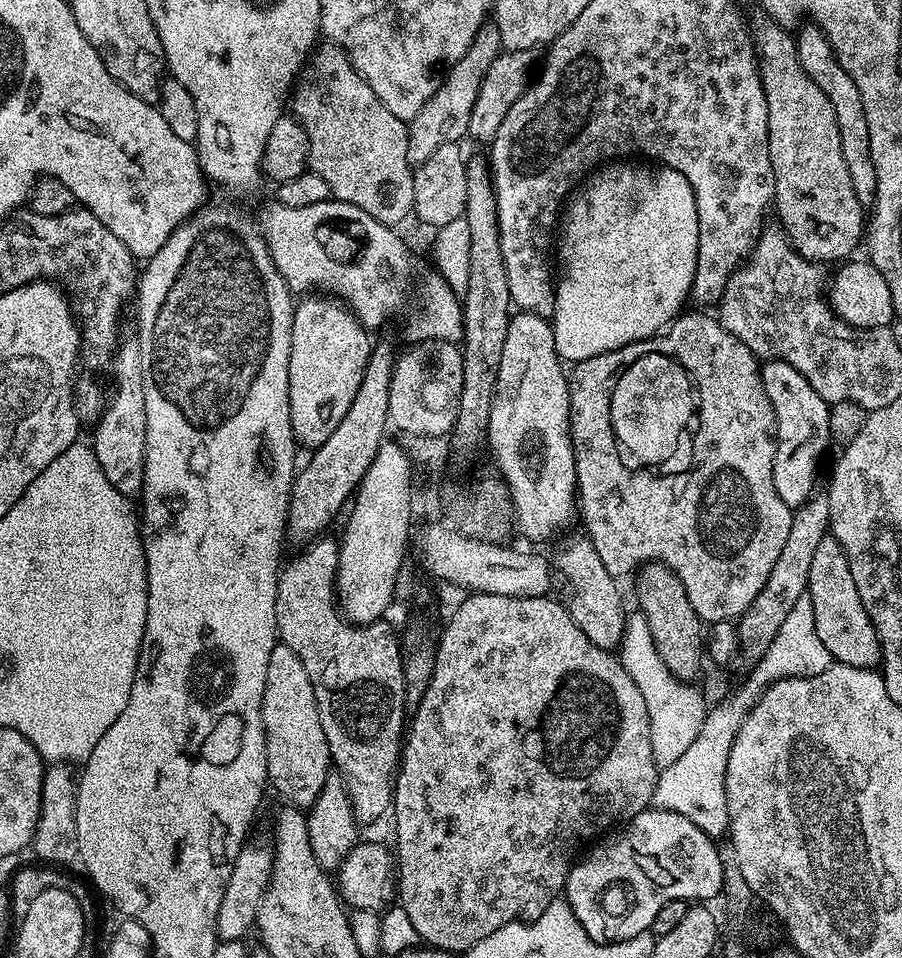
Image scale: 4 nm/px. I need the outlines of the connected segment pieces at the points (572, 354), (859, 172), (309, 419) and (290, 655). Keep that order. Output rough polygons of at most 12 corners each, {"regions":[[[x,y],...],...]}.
{"regions":[[[609,162],[558,228],[561,361],[648,340],[689,303],[694,190]],[[814,22],[795,33],[798,62],[830,98],[854,194],[877,182],[854,78]],[[343,303],[295,305],[290,422],[315,450],[346,418],[372,353]],[[270,650],[262,698],[268,782],[312,807],[332,755],[314,686]]]}

